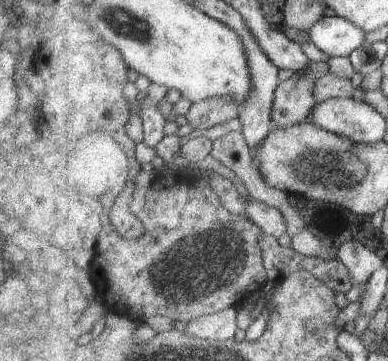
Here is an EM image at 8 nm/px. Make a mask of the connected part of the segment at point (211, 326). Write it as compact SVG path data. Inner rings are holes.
M227 308L213 316L203 316L193 320L187 326L189 336L193 338L209 338L209 340L222 340L226 341L233 338L237 334L239 324L236 324L237 308Z

